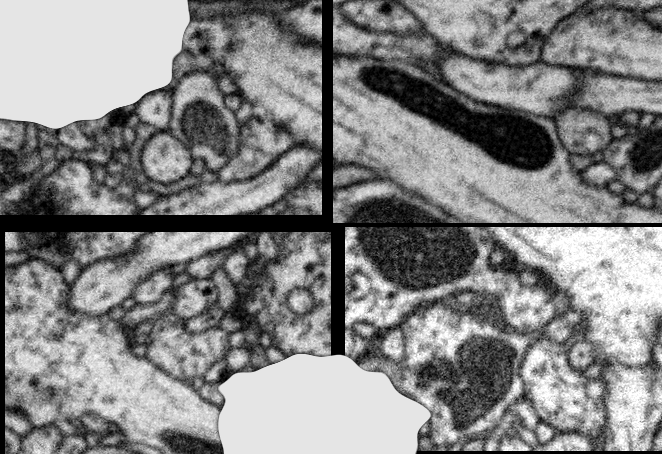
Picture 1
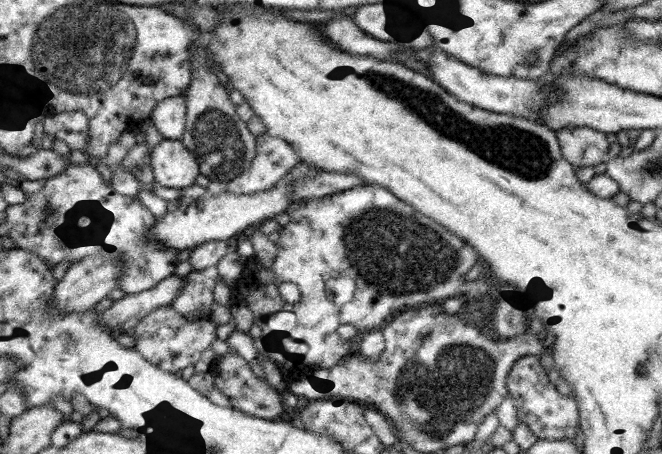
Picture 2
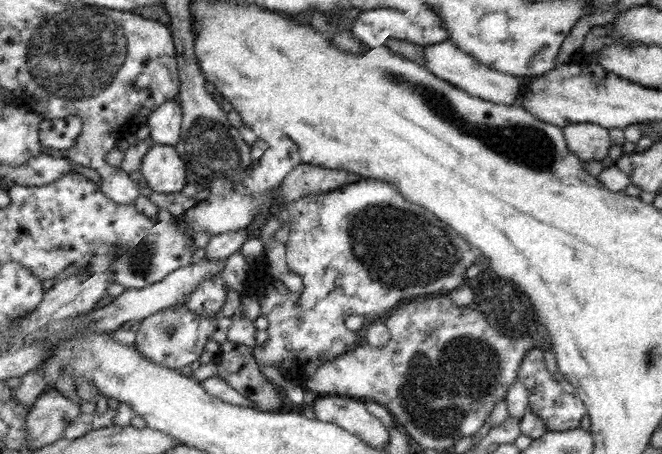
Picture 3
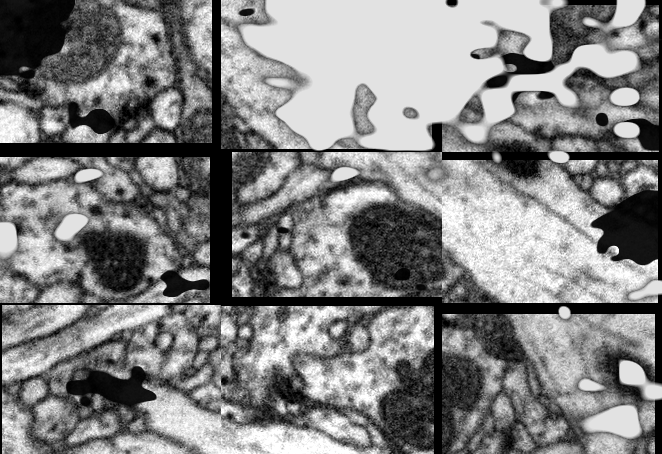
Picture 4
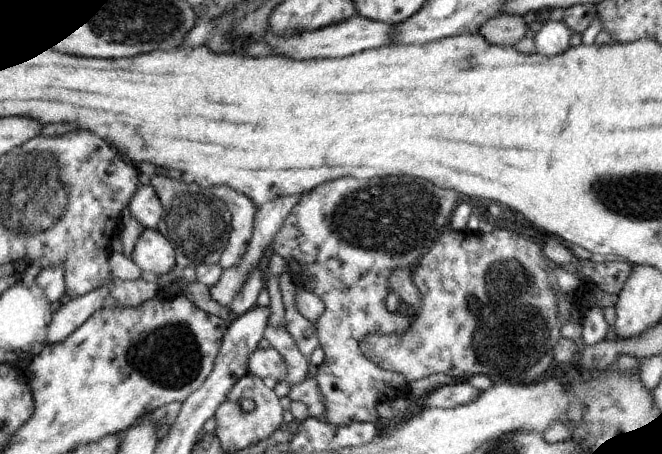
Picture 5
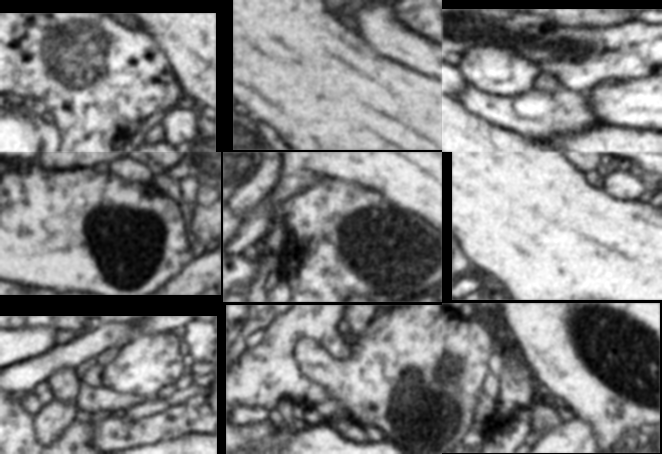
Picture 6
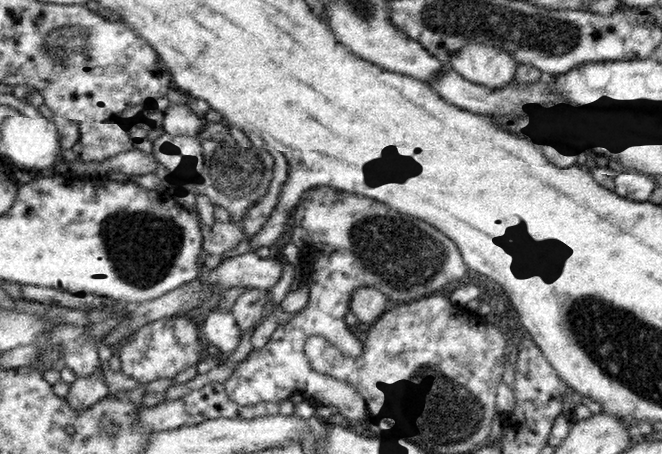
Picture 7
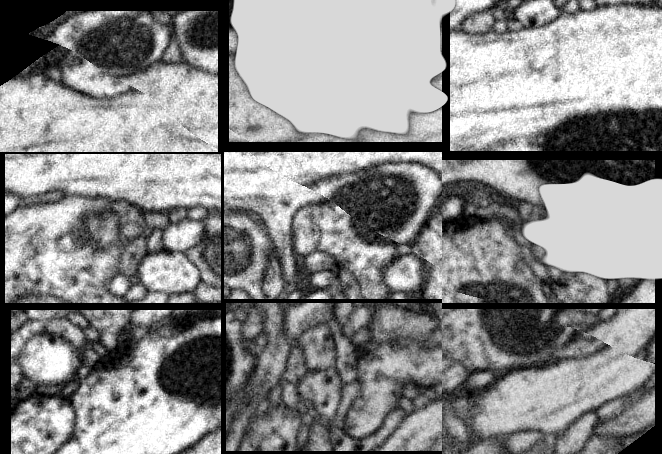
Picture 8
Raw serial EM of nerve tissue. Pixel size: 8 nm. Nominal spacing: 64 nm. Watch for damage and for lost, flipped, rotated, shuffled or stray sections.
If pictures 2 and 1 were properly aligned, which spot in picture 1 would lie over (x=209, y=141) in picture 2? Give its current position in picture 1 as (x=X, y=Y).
(x=197, y=133)

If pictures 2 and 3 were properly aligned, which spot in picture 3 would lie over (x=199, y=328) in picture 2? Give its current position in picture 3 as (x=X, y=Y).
(x=206, y=322)

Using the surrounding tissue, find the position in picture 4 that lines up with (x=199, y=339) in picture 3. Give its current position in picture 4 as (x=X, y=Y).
(x=194, y=347)

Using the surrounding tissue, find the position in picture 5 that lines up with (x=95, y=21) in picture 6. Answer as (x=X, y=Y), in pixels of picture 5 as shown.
(x=28, y=154)

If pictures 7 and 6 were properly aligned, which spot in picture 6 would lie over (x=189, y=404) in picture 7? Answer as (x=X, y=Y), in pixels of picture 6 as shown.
(x=168, y=419)

